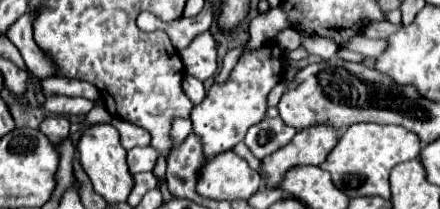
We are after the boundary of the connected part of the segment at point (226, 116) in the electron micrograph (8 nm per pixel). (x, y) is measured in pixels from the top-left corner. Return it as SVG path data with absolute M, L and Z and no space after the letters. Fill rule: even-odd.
M266 43L260 49L252 49L242 53L236 67L232 69L226 83L214 83L210 91L206 93L204 101L194 105L190 113L190 121L194 125L196 135L200 135L204 153L212 159L218 153L224 153L232 149L236 143L244 139L244 133L248 127L260 123L266 117L268 109L268 93L274 89L276 83L280 83L284 75L284 53L280 53L276 43Z

